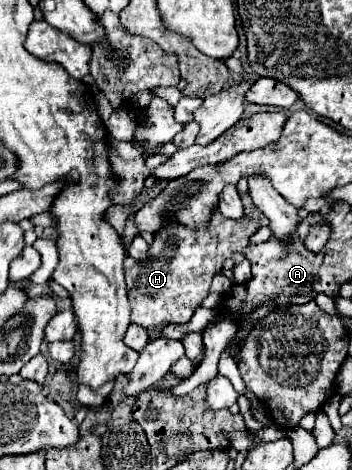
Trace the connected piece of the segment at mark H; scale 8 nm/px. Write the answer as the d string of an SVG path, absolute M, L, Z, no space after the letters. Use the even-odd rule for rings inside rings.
M215 209L207 231L195 231L181 223L167 223L163 231L155 231L147 259L135 261L127 257L123 263L131 321L145 329L159 329L165 323L187 323L209 295L211 279L223 267L223 261L229 259L233 251L243 251L257 229L259 223L247 215L243 215L243 219L227 219Z

